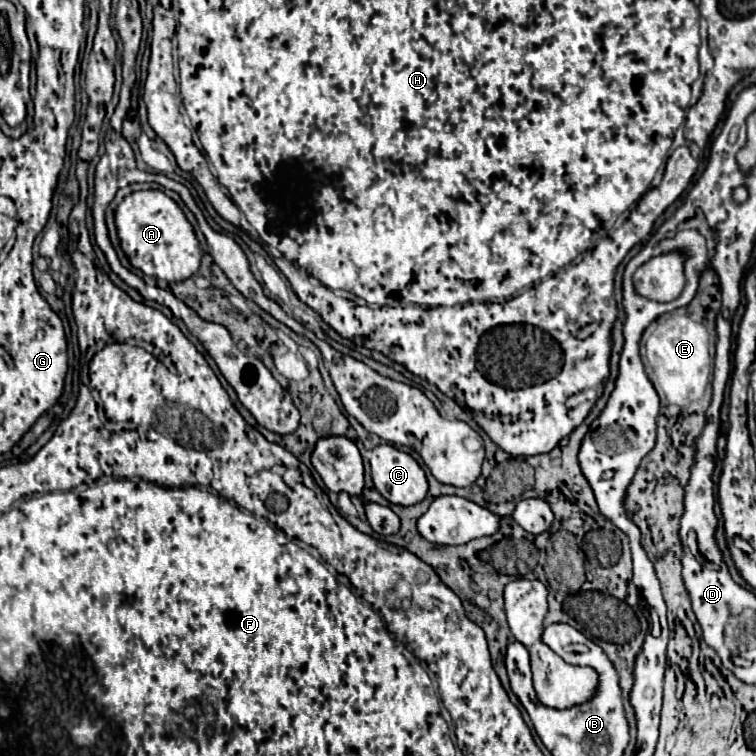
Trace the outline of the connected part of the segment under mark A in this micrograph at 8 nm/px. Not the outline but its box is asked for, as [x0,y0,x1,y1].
[115,191,201,281]

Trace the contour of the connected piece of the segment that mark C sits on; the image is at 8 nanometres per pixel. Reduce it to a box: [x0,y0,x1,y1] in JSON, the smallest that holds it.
[371,445,427,505]

